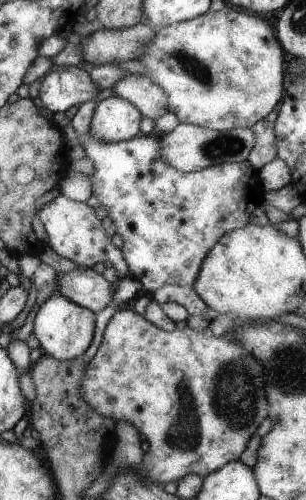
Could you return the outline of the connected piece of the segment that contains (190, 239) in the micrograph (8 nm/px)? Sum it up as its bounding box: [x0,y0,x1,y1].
[69,100,264,292]

